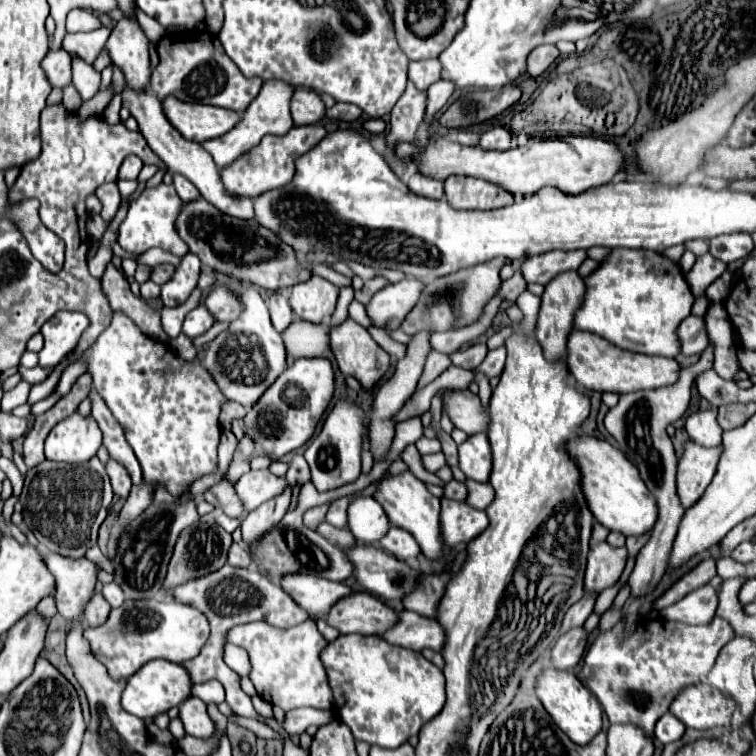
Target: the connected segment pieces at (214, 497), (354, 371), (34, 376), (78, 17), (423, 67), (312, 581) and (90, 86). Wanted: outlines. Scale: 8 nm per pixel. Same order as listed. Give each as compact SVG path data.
M220 481L216 483L214 487L210 487L206 493L204 493L204 499L208 503L212 503L218 511L226 513L228 517L234 517L234 519L242 519L246 515L246 509L242 507L242 501L236 497L236 491L230 483L226 481Z
M346 319L340 327L332 329L330 341L332 341L332 349L334 349L334 355L336 355L338 369L340 369L344 375L350 375L350 377L358 379L364 391L372 391L372 387L374 387L374 385L386 375L386 371L390 369L390 355L388 355L384 349L380 349L380 345L368 335L368 331L366 331L362 325L358 325L358 323L352 321L352 319Z
M22 365L18 367L20 377L22 377L24 381L28 381L28 383L40 383L40 381L44 381L50 371L52 371L52 369L42 369L42 367L34 367L34 369L24 369Z
M74 9L68 15L66 27L70 33L88 33L88 31L96 31L96 29L104 27L104 23L86 9Z
M426 59L426 61L410 61L408 65L408 79L422 91L426 91L432 83L442 77L442 63L440 59Z
M284 575L280 579L280 587L302 609L318 617L324 617L338 599L352 593L346 585L334 583L316 575Z
M74 59L72 61L72 73L74 73L74 79L72 79L72 85L76 87L76 91L80 93L82 101L88 101L96 95L98 87L100 87L100 73L94 71L92 65L88 65L86 61L82 59Z

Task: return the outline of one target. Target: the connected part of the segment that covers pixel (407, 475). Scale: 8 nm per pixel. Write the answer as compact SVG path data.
M404 471L400 475L386 475L380 479L372 497L384 507L392 525L412 533L412 537L416 539L426 557L438 559L444 555L444 543L440 539L440 521L438 521L440 499L434 497L420 479L416 479L410 471Z

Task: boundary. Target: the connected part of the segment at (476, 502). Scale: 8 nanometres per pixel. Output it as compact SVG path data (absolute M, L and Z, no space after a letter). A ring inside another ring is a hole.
M466 479L466 487L468 487L468 497L466 503L470 503L470 507L474 509L486 509L492 499L494 499L494 489L490 483L476 483Z

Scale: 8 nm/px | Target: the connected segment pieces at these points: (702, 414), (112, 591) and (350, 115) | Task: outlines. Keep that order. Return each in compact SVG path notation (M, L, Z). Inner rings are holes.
M696 411L686 419L686 433L690 441L702 447L714 447L722 441L722 429L716 423L716 411Z
M108 583L108 585L104 585L104 589L102 589L102 595L104 595L104 599L112 605L112 607L120 607L122 603L124 603L124 593L122 593L122 589L118 587L118 583Z
M336 103L332 109L326 111L326 115L332 117L332 119L338 119L338 121L352 123L352 121L356 121L362 115L362 109L352 105L352 103Z

